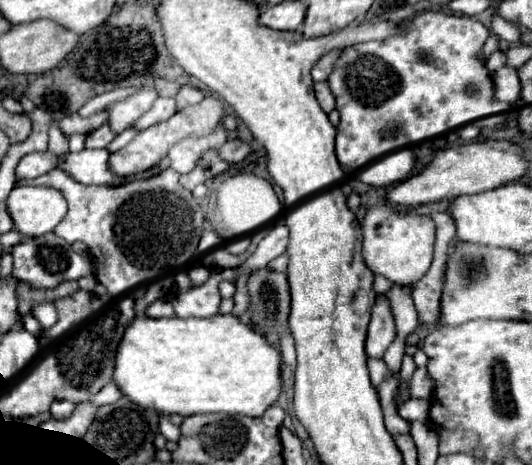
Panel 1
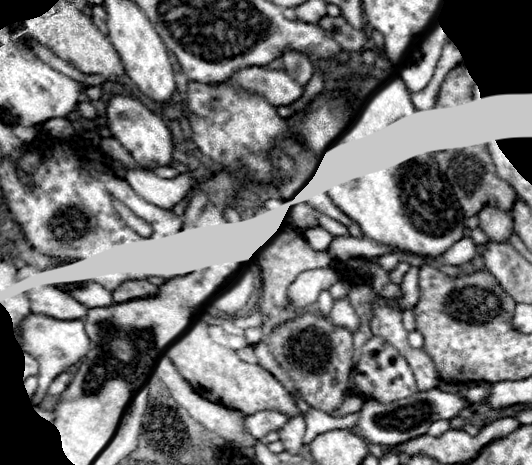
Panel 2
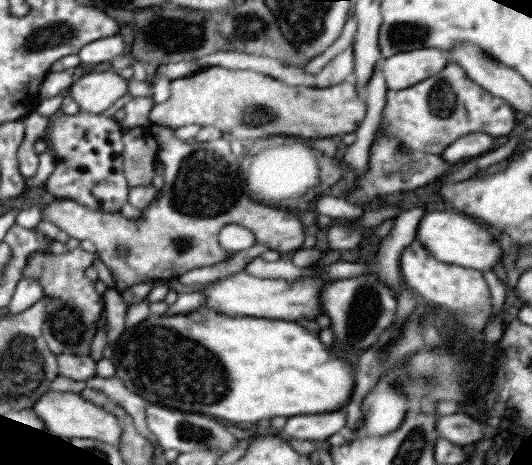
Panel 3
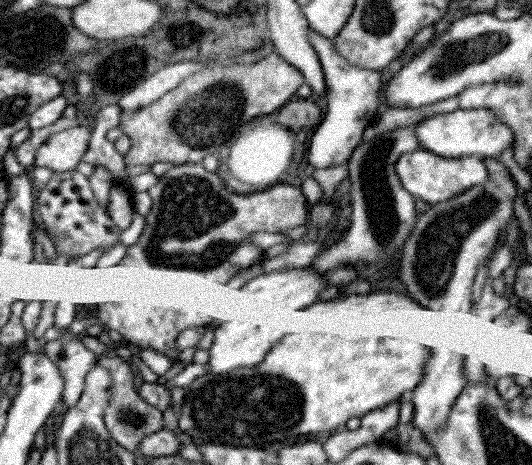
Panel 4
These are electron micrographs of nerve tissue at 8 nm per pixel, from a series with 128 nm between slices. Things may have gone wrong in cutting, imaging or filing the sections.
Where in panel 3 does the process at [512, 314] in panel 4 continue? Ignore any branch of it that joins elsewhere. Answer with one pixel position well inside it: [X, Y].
[458, 428]

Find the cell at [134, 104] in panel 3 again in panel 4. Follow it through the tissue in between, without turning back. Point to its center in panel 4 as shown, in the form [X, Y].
[101, 182]

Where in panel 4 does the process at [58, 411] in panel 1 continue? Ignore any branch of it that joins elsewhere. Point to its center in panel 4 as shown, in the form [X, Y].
[68, 352]

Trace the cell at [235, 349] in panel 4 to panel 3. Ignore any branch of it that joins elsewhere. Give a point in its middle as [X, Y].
[242, 295]

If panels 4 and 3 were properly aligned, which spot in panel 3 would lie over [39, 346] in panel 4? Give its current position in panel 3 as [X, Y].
[19, 233]

